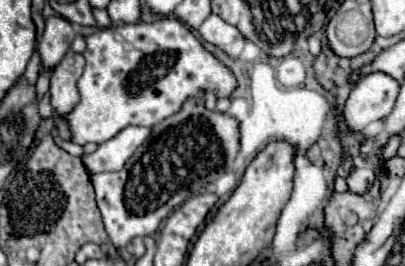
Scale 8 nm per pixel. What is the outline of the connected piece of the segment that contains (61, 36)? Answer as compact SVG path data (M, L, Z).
M49 16L45 20L43 40L39 40L39 54L43 60L41 68L57 66L57 62L61 62L61 58L69 50L73 38L75 38L75 32L69 20L61 16Z

